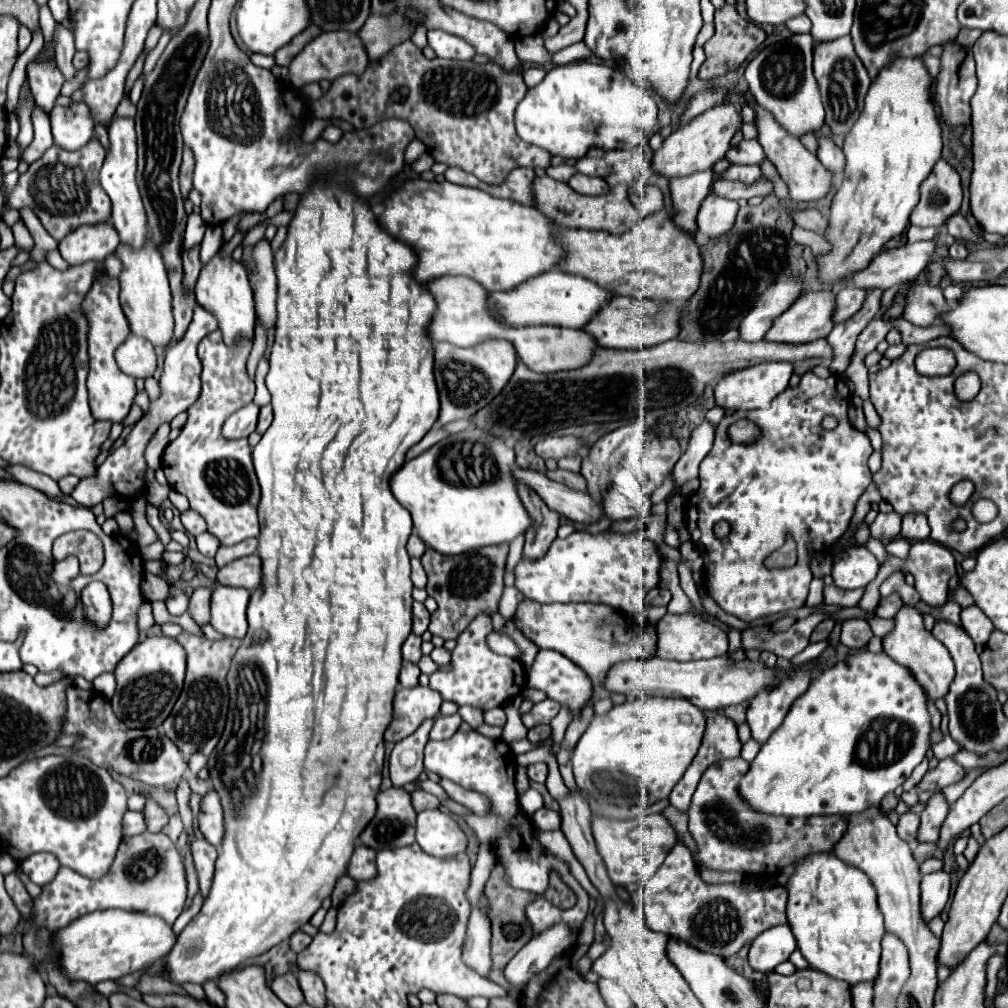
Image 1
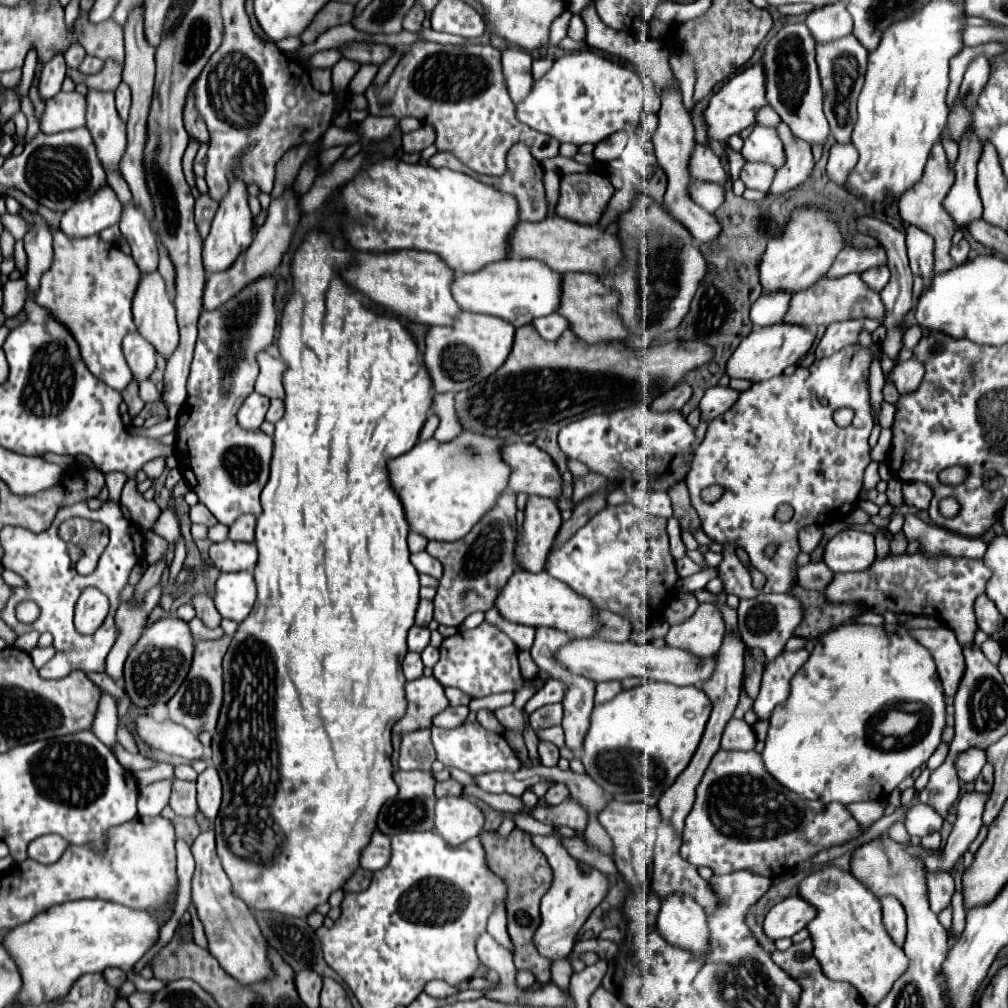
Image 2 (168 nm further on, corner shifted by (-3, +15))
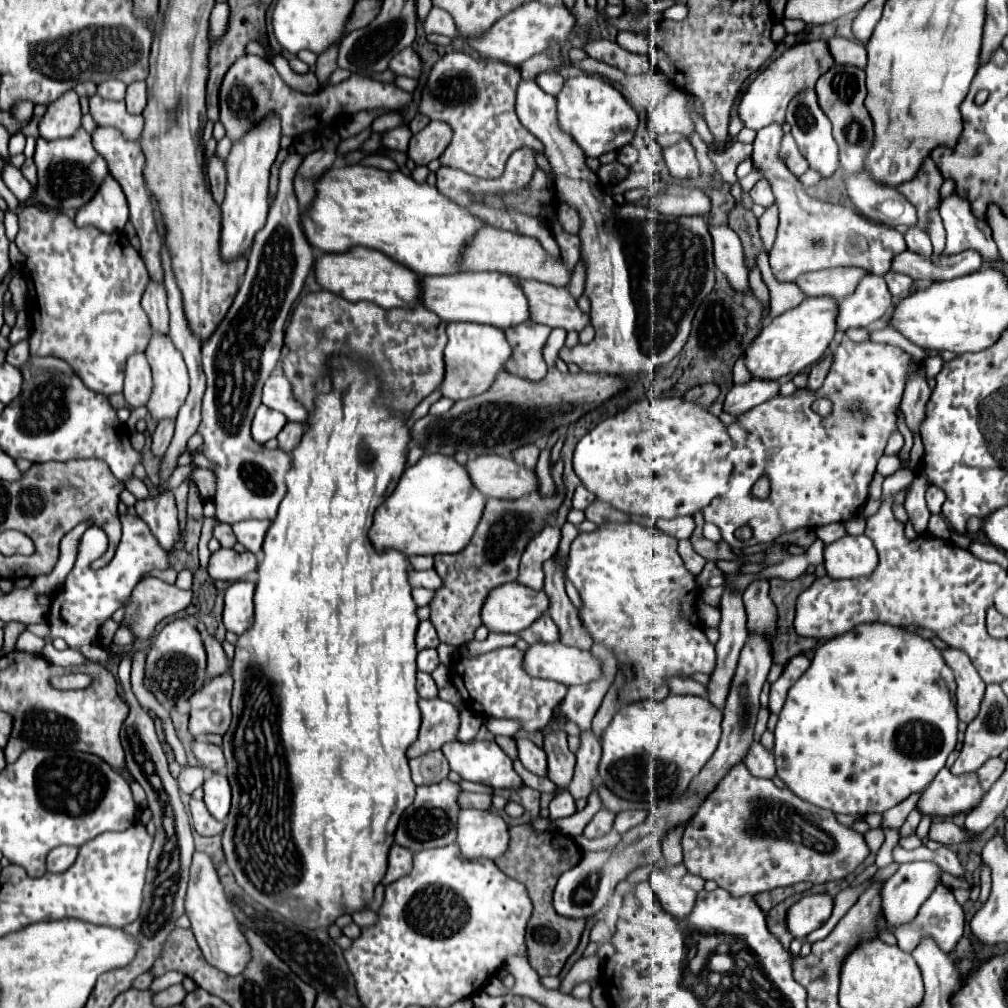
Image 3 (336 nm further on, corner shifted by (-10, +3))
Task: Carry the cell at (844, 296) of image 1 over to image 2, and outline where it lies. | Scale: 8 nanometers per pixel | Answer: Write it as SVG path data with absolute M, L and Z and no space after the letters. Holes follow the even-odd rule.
M875 267L875 269L867 269L861 279L873 289L873 291L881 291L887 281L889 281L889 269L887 267Z

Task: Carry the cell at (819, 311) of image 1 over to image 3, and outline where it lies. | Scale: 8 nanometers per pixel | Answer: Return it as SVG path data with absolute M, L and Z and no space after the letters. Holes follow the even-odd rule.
M866 275L860 285L840 301L838 327L842 331L850 327L866 327L880 319L888 305L892 305L892 295L888 293L886 281L878 275Z

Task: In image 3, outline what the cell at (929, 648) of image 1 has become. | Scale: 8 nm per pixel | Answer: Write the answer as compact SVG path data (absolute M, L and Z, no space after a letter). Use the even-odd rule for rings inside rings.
M950 647L950 649L942 651L942 655L944 655L944 661L954 671L954 677L956 677L958 719L968 725L968 721L972 721L972 717L976 717L976 713L980 711L980 701L984 699L986 683L976 673L976 667L968 659L968 655L964 655L962 651Z

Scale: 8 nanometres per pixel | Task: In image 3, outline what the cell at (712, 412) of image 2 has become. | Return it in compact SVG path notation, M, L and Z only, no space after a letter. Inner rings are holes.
M750 379L750 381L746 381L742 385L734 385L730 389L730 393L726 395L726 401L724 401L724 411L742 415L742 413L750 411L752 407L772 399L774 395L778 395L778 391L780 391L778 381Z

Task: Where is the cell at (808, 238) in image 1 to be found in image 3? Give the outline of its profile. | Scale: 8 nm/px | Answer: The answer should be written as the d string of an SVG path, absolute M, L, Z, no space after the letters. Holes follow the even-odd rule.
M974 249L962 251L958 255L938 255L932 257L920 257L916 253L904 251L894 259L892 269L910 275L916 281L946 281L956 279L968 273L974 273L982 267L982 257Z

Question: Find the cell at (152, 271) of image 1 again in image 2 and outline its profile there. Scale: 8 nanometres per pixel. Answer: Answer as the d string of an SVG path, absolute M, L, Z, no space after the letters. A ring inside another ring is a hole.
M159 271L153 273L143 273L133 297L133 319L137 325L137 331L165 357L169 357L177 343L179 343L179 331L177 331L177 321L175 321L175 305L173 297L167 293L165 279L161 277Z

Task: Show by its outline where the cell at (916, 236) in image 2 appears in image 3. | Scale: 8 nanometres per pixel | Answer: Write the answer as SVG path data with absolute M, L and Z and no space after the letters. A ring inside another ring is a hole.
M910 227L910 229L906 231L904 239L906 239L908 251L920 253L920 255L924 255L924 257L930 257L930 255L932 255L932 243L930 243L930 237L928 237L928 233L924 233L922 229Z

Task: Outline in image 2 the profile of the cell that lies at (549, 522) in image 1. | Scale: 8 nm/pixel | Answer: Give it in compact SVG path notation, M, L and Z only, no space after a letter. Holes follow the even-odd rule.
M529 495L525 507L523 541L517 549L519 565L531 573L539 573L545 565L547 553L561 527L561 513L553 499Z

